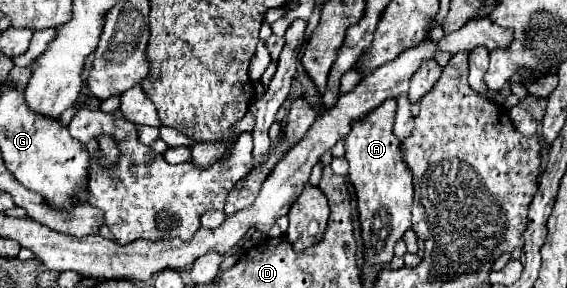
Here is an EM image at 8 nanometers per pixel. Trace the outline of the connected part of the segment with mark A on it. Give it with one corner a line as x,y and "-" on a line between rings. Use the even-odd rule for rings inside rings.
389,98
363,120
355,120
345,138
345,160
349,162
349,180
355,188
361,238
365,248
371,238
371,264
389,264
395,242
411,228
413,180
399,154
399,140
393,134
397,100

